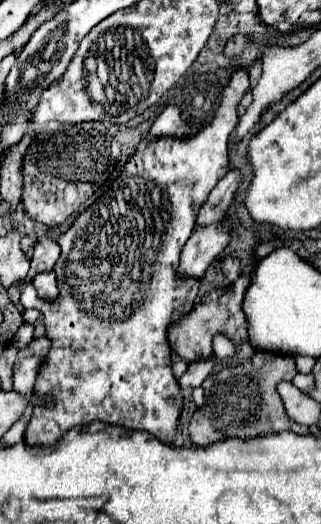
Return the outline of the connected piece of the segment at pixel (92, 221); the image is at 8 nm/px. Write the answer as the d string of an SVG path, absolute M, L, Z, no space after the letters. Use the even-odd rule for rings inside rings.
M235 71L229 87L223 91L215 119L195 137L183 141L145 139L109 191L83 211L71 229L59 237L61 257L55 265L55 273L61 293L51 303L39 303L47 337L53 341L53 347L43 361L34 385L39 397L51 392L54 401L51 406L33 408L33 417L25 431L27 445L51 447L65 431L93 421L147 431L161 443L173 443L181 413L181 389L171 373L171 349L165 331L171 321L177 321L193 307L199 287L199 281L179 281L175 269L179 253L191 237L201 203L205 203L209 191L229 171L227 141L239 121L235 111L237 103L247 89L247 71ZM169 397L175 397L175 401L169 403Z

